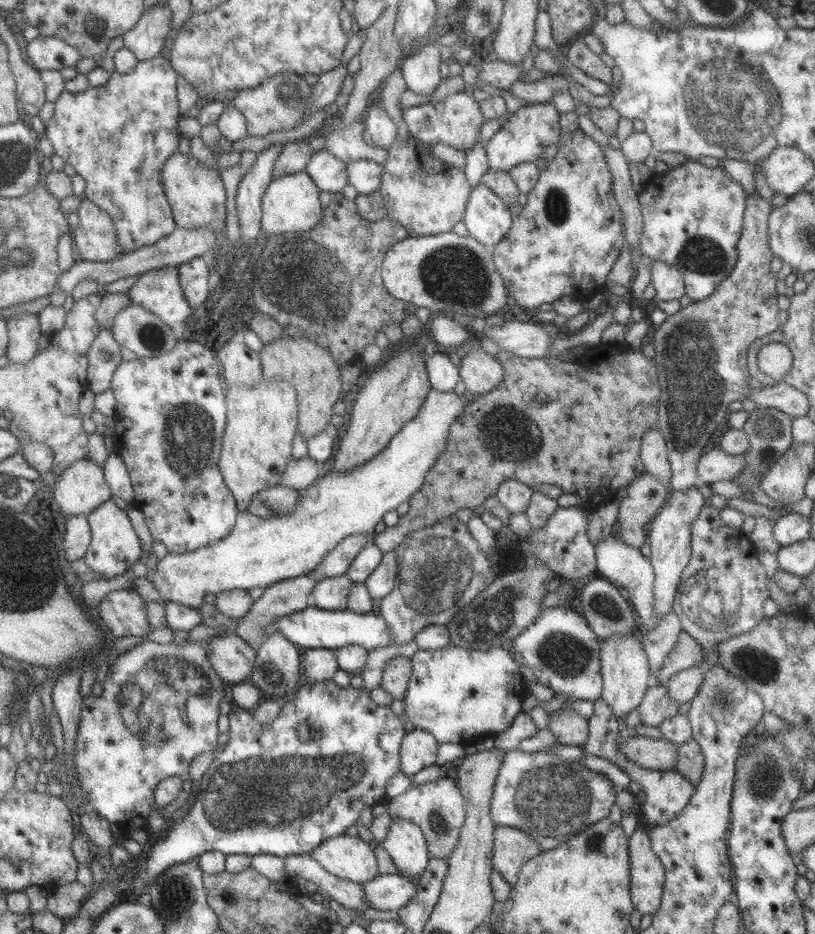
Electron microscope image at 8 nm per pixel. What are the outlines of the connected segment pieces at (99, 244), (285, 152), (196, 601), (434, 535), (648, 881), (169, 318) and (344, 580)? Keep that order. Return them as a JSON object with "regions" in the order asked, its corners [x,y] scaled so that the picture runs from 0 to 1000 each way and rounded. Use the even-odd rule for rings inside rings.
{"regions":[[[[104,212],[94,226],[98,238],[91,252],[91,267],[98,278],[133,281],[152,272],[142,257],[137,232],[110,213]]],[[[371,149],[368,151],[356,151],[347,156],[344,163],[344,168],[336,177],[336,185],[334,185],[334,193],[340,190],[350,188],[351,186],[374,183],[378,173],[383,170],[383,161],[378,156],[379,149]]],[[[534,416],[525,420],[513,443],[499,452],[491,463],[476,474],[464,488],[447,497],[432,501],[429,505],[402,505],[383,520],[369,526],[369,534],[361,548],[353,552],[335,552],[321,557],[306,546],[294,548],[287,565],[271,579],[237,589],[236,591],[206,592],[198,597],[191,611],[182,612],[178,618],[190,626],[201,643],[243,652],[254,636],[267,637],[272,634],[296,631],[306,633],[312,630],[329,631],[331,627],[385,612],[395,599],[426,574],[433,572],[459,571],[459,564],[471,555],[474,548],[486,546],[491,540],[502,537],[503,532],[515,525],[524,505],[541,489],[548,479],[551,458],[575,431],[569,424],[560,420],[542,420]]],[[[560,551],[502,570],[483,590],[490,597],[485,630],[476,638],[471,638],[463,653],[479,675],[480,685],[476,692],[503,688],[525,670],[548,670],[560,655],[579,646],[609,619],[598,593],[575,571],[573,560]]],[[[782,888],[772,896],[774,963],[789,980],[810,972],[816,948],[816,930],[799,905],[798,894]]],[[[218,284],[187,288],[172,294],[158,310],[161,323],[220,352],[238,334],[218,303]]],[[[425,615],[393,620],[393,624],[384,631],[388,649],[399,653],[425,652],[432,628],[434,622]]]]}

